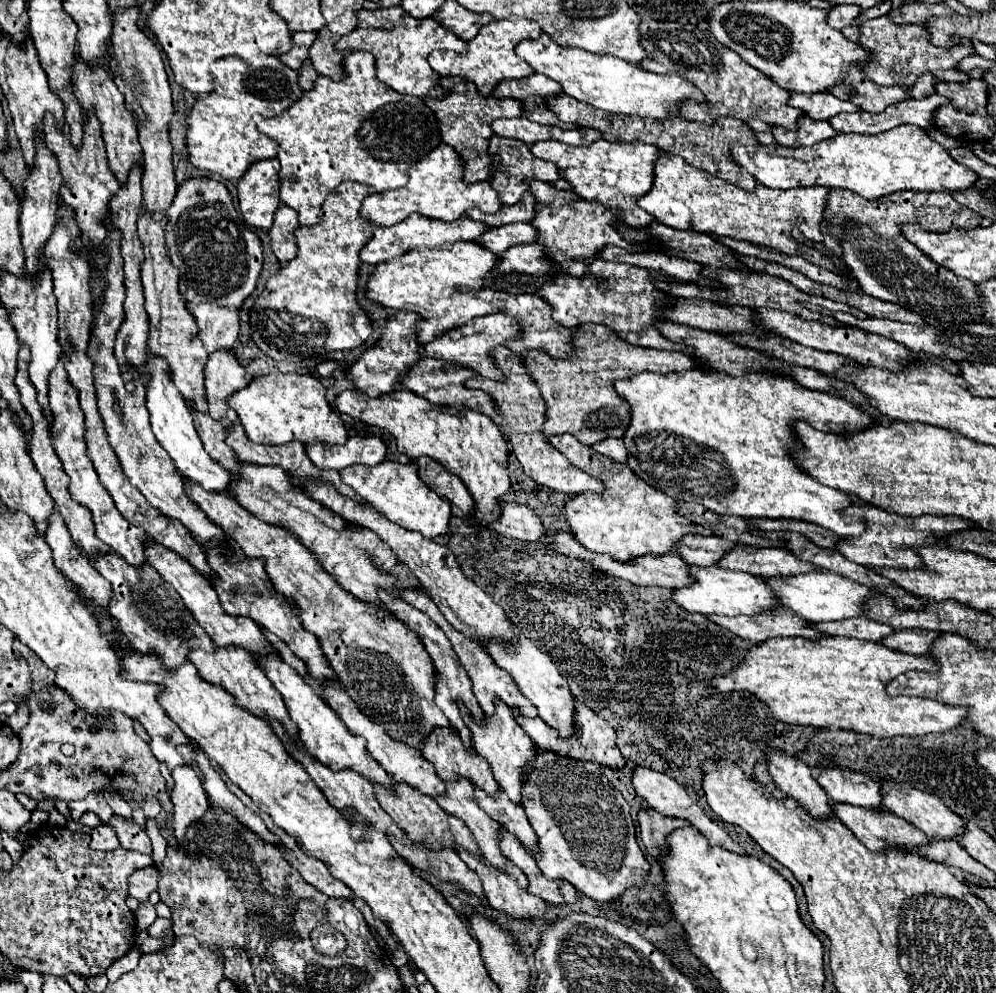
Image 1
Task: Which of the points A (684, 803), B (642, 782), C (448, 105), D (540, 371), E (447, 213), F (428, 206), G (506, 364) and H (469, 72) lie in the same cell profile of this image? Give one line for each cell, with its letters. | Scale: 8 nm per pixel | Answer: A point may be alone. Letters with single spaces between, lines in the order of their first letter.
A B
C
D
E F
G
H

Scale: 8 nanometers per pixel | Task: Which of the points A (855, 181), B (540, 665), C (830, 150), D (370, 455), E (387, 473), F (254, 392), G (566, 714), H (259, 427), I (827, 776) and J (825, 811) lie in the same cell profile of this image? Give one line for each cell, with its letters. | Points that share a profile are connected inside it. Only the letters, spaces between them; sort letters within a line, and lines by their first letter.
A C
B G
D
E
F H
I
J

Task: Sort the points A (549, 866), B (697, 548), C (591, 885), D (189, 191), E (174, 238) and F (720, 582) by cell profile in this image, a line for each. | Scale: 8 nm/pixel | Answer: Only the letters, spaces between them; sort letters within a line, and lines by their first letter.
A C
B
D E
F

